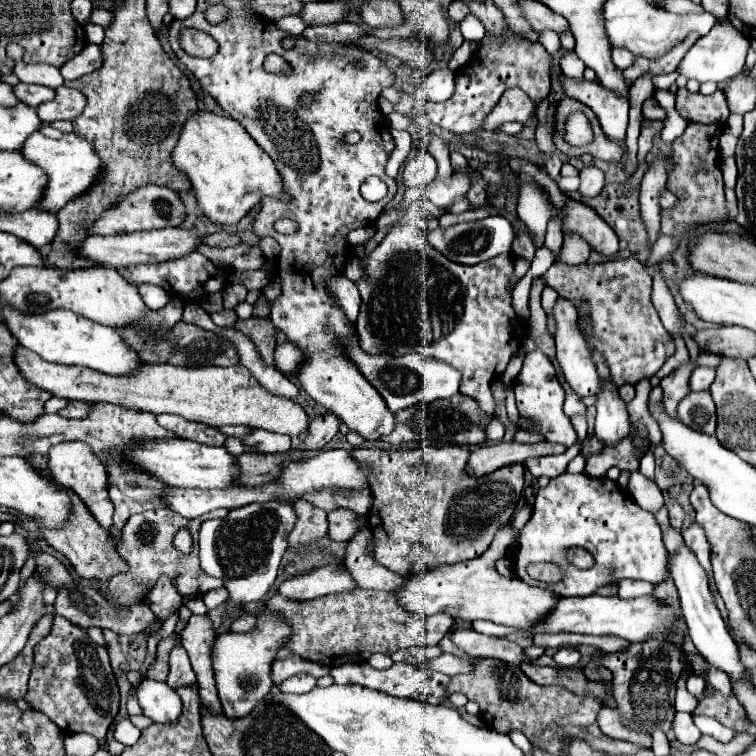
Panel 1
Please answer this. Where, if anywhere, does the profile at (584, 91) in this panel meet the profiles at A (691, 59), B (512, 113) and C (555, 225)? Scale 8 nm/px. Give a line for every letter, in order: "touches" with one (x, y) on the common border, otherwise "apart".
A: apart
B: apart
C: apart

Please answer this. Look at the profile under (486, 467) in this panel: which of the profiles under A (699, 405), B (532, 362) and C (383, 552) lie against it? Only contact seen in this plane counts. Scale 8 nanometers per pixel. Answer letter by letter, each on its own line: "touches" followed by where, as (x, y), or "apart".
A: apart
B: touches (557, 443)
C: touches (488, 473)

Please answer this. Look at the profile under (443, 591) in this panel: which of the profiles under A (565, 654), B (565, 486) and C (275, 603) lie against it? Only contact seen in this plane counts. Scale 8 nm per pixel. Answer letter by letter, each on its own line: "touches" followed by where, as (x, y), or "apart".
A: apart
B: touches (538, 586)
C: touches (406, 609)

